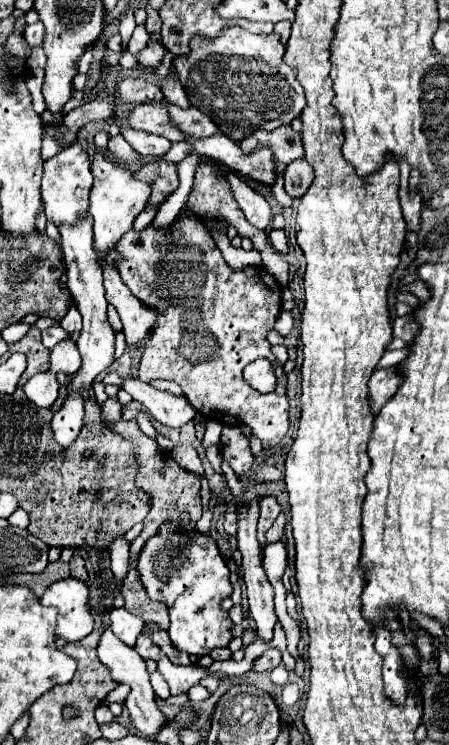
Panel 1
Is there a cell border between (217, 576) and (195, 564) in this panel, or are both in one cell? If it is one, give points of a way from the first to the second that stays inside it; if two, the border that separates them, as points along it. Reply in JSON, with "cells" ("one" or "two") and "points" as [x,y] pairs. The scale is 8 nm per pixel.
{"cells":"one","points":[[213,563]]}

